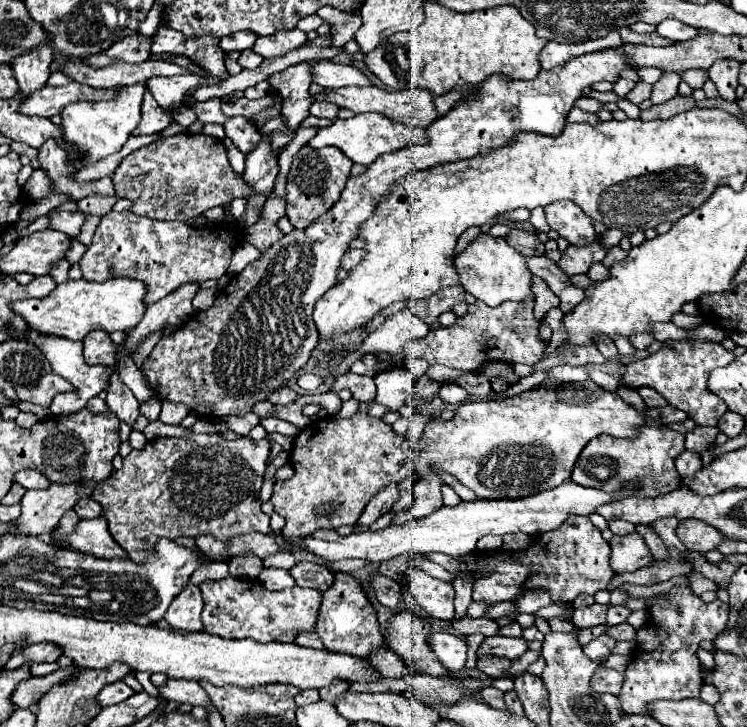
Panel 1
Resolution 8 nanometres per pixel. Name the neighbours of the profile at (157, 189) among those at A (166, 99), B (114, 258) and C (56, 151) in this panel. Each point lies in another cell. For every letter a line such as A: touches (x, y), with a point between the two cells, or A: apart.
A: apart
B: touches (155, 219)
C: touches (113, 186)

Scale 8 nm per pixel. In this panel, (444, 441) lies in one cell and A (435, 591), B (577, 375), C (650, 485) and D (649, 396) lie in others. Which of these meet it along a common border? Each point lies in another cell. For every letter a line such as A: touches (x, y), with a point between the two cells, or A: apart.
A: apart
B: touches (571, 381)
C: touches (600, 436)
D: touches (657, 406)

